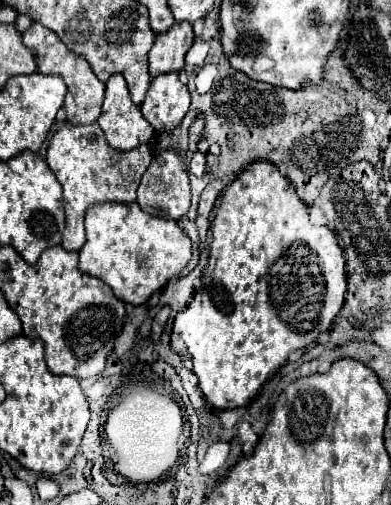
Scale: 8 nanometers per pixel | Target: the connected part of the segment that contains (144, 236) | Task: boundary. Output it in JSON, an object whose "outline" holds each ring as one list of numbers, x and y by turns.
{"outline":[[100,203,86,211,86,243,80,249,80,271,102,279,114,295,130,305,142,305,152,293,166,287,172,277,178,277,190,261,190,239,178,227,176,221,152,217,144,213,136,203]]}

